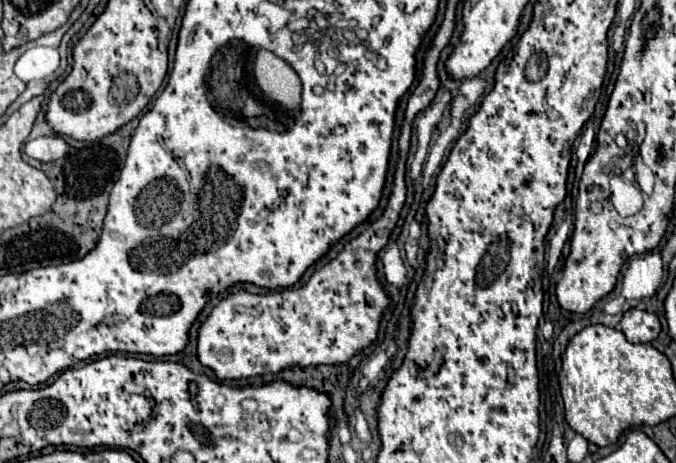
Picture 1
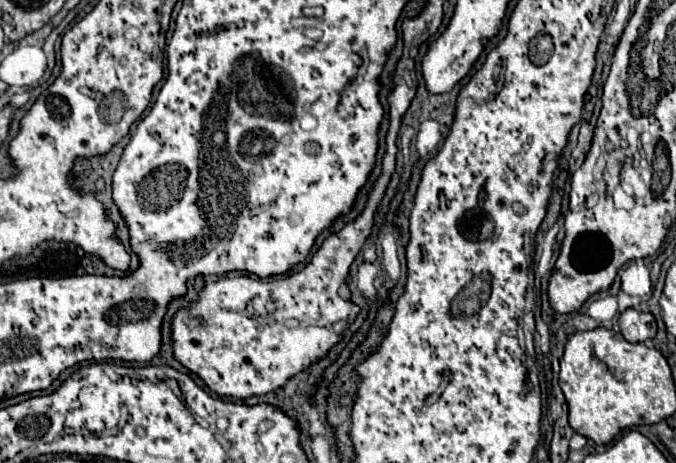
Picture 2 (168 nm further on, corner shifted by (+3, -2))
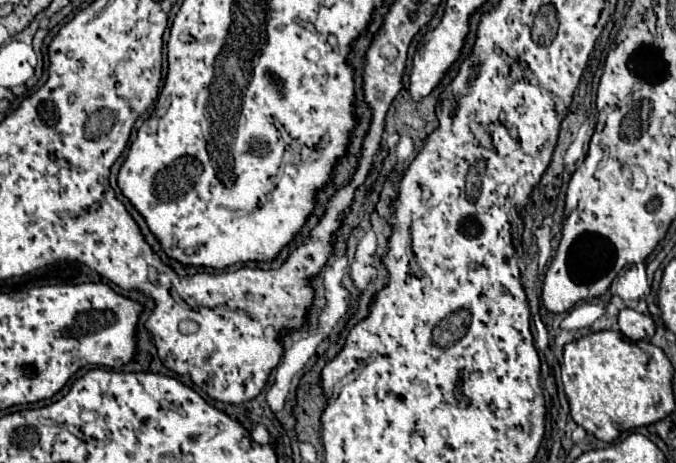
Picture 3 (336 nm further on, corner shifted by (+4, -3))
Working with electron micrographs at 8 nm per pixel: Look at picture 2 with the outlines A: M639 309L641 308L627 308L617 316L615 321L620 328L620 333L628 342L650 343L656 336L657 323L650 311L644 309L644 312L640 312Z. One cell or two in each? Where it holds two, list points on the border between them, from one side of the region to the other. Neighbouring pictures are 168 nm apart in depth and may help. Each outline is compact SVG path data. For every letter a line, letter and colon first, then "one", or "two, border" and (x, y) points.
A: one

